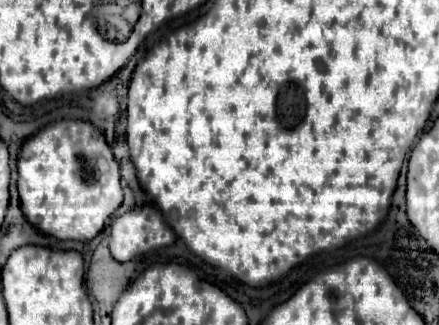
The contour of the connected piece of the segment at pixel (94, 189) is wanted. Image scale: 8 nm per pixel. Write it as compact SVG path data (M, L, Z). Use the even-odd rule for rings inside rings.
M78 120L54 122L24 142L18 154L18 194L20 194L20 208L26 220L36 230L54 236L58 240L76 240L76 242L90 242L92 238L96 238L108 224L110 216L120 208L124 198L120 184L120 166L114 160L110 146L90 122L78 122Z

